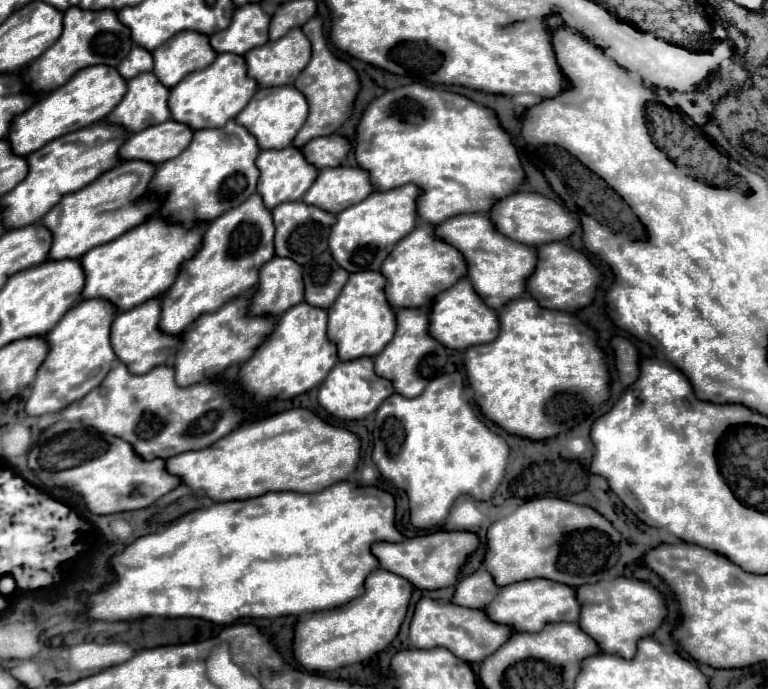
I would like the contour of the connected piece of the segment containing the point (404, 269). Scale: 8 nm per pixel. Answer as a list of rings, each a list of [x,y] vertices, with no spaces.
[[[421,224],[411,234],[407,234],[403,240],[397,242],[393,252],[383,260],[383,266],[379,272],[387,280],[385,294],[393,310],[429,308],[439,292],[451,288],[459,278],[467,274],[467,266],[461,254],[453,246],[447,246],[445,242],[433,238],[431,224]]]

